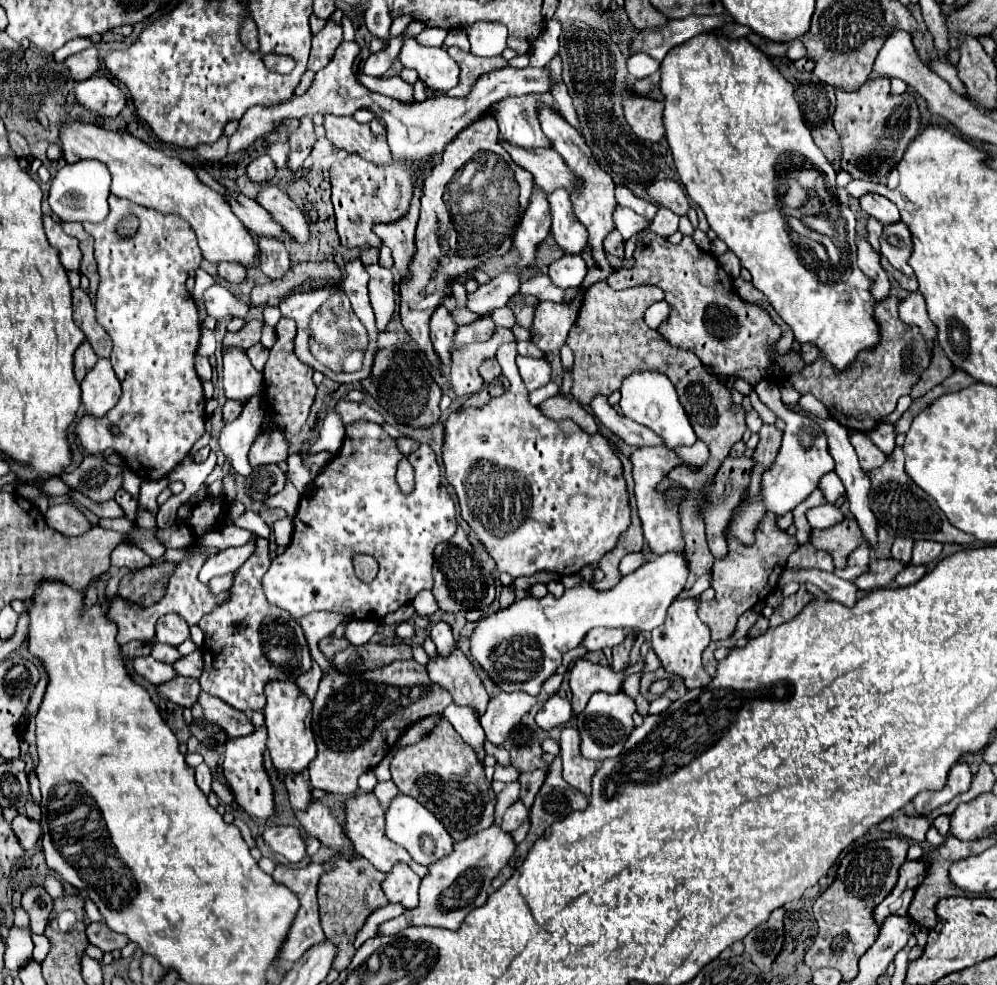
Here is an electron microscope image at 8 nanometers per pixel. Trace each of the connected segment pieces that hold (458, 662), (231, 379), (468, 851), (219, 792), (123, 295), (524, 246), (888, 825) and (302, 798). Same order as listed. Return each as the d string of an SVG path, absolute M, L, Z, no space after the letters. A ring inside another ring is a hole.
M454 648L448 656L436 654L436 658L428 660L426 670L430 680L446 688L458 706L474 706L478 716L486 710L490 696L486 694L474 664L460 648Z
M228 350L224 356L224 392L228 400L246 402L262 390L262 374L250 364L242 350Z
M490 826L462 842L454 844L452 854L440 858L428 866L428 876L422 878L420 884L420 902L414 910L404 910L394 920L380 924L378 934L398 934L408 926L434 926L446 930L458 930L468 912L482 906L490 894L490 882L498 876L498 872L508 864L514 854L514 842L508 832L500 826Z
M214 780L214 782L212 782L212 790L216 792L216 796L220 798L220 802L222 802L222 804L230 804L230 802L234 800L232 792L230 792L222 782L218 782L218 780Z
M110 196L108 204L110 216L100 224L84 224L84 228L90 236L94 236L94 256L100 274L100 288L96 292L94 304L96 320L112 338L112 360L116 376L122 384L122 394L118 404L102 418L84 414L74 434L86 454L90 454L90 450L112 448L122 456L126 466L136 468L142 478L160 480L168 476L190 454L194 442L206 432L206 400L202 382L194 370L194 356L200 340L200 322L194 300L186 290L188 272L200 266L202 254L196 244L194 232L178 216L162 216L118 196ZM130 214L136 216L140 224L132 236L122 236L118 222L122 222ZM110 424L116 424L120 428L118 436L110 434Z
M534 190L528 210L522 216L518 232L514 236L514 248L520 252L520 266L528 266L534 262L536 244L540 244L550 234L550 210L546 202L546 194Z
M906 816L906 818L888 818L884 822L878 824L878 828L882 832L890 832L890 834L898 834L898 836L904 836L914 840L914 842L924 842L924 836L928 832L928 828L932 826L930 820L922 818L922 816Z
M294 774L294 776L286 776L286 788L290 794L290 804L292 810L306 810L312 796L310 796L310 784L304 780L302 774Z

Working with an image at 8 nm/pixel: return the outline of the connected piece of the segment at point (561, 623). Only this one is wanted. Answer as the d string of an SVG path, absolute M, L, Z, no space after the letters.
M668 552L642 564L610 590L596 590L582 578L578 586L568 588L560 598L552 594L544 598L518 598L506 610L488 614L478 622L478 628L470 636L472 656L500 690L540 694L542 682L556 674L562 656L576 648L588 630L604 626L632 628L650 634L654 628L662 626L662 622L666 622L666 610L684 590L686 578L688 568L684 556Z

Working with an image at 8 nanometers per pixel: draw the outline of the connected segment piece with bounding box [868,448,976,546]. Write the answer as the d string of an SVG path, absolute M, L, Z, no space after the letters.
M894 448L892 456L886 460L886 464L876 470L870 470L868 476L872 480L872 490L870 490L872 512L878 520L878 524L882 524L890 536L894 536L894 538L904 536L904 538L912 538L912 540L934 540L940 544L946 544L946 542L954 542L954 544L962 544L962 546L974 544L976 538L954 528L948 522L948 518L942 514L942 510L936 506L936 502L908 478L908 474L904 472L904 454L900 448Z

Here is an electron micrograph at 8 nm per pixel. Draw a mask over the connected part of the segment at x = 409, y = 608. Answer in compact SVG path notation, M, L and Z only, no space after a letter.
M406 604L406 606L402 606L398 612L386 614L386 618L382 618L382 622L384 622L384 624L400 624L400 622L410 620L412 616L414 616L414 606L412 606L412 604Z

